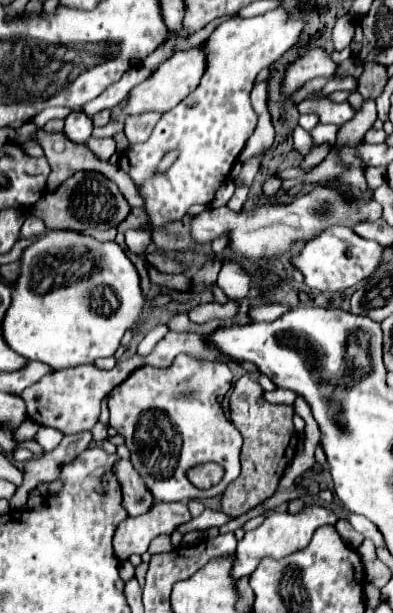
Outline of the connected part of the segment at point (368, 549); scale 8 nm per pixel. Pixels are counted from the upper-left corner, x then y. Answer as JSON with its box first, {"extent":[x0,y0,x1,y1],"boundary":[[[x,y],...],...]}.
{"extent":[356,540,376,562],"boundary":[[[364,540],[364,542],[356,548],[356,552],[360,554],[360,558],[362,558],[364,562],[368,562],[368,560],[376,560],[376,548],[374,548],[374,544],[372,544],[370,540]]]}

